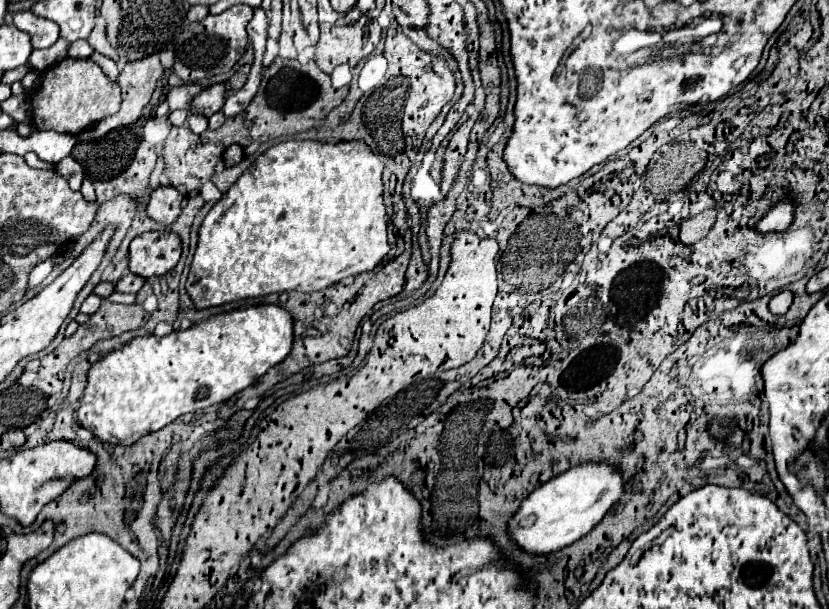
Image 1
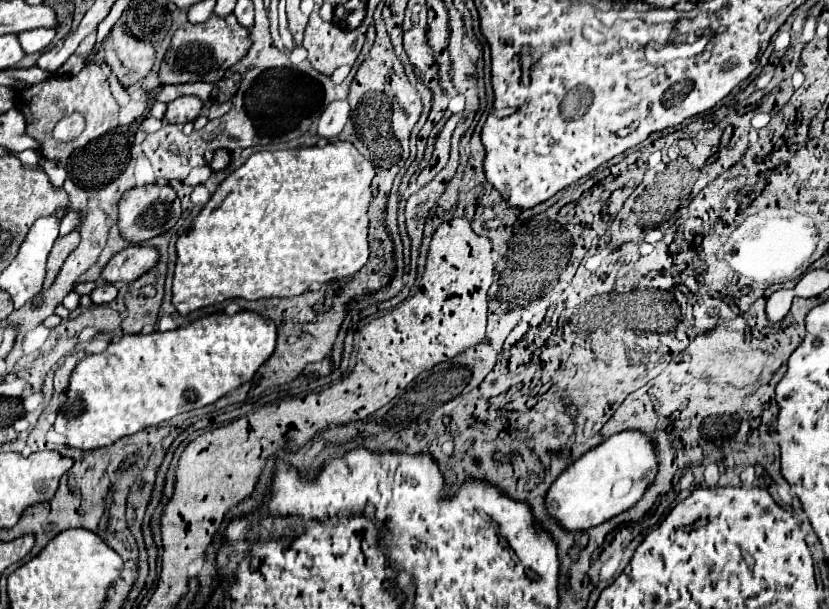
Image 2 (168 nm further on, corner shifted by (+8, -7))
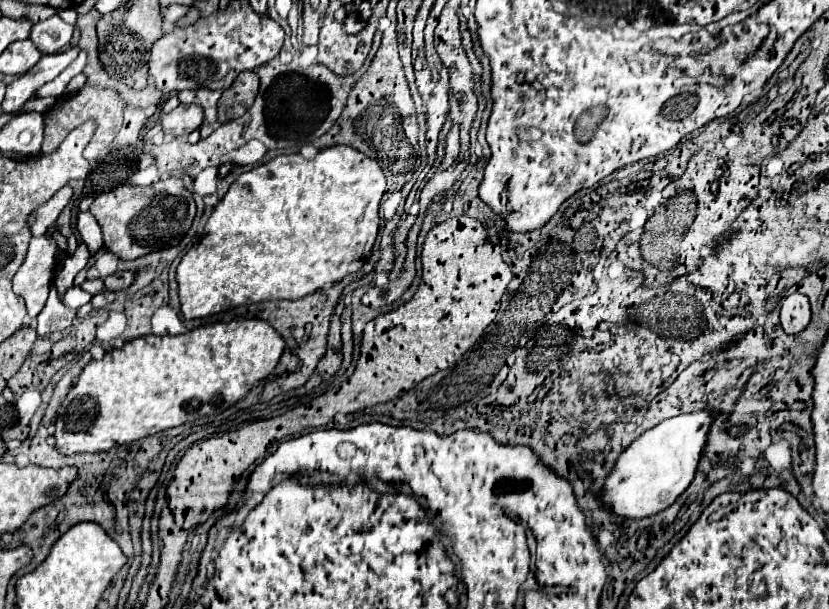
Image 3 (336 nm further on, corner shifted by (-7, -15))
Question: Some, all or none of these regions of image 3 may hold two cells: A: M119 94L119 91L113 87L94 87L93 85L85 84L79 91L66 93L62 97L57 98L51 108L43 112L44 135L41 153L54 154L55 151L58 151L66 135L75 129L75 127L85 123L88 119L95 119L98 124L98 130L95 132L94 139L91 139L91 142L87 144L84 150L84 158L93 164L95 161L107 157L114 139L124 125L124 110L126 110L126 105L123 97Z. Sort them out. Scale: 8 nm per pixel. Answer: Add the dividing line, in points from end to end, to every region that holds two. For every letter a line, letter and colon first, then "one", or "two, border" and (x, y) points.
A: one

